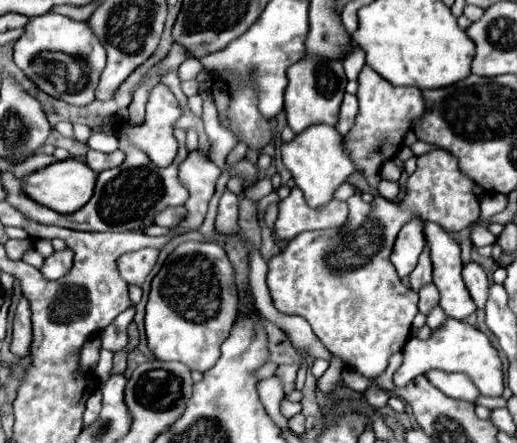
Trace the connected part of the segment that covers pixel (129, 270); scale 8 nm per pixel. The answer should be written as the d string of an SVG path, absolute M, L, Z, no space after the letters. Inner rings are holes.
M155 248L127 252L117 260L117 270L129 284L141 286L145 282L147 274L151 272L151 268L155 266L157 256L159 256L159 250L155 250Z

